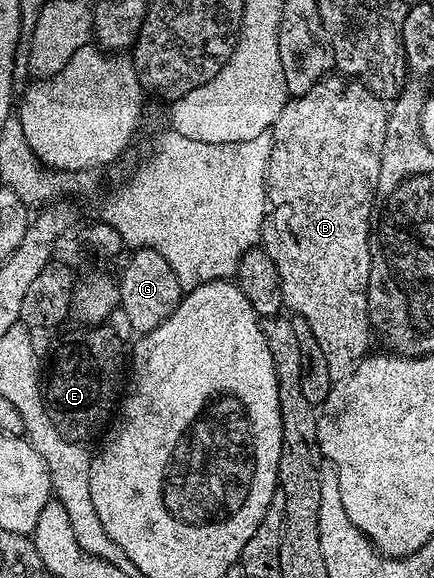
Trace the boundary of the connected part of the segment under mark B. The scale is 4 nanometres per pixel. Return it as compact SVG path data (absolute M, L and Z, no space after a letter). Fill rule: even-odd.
M329 74L301 96L293 96L271 126L273 138L267 175L267 217L260 241L278 270L284 303L295 315L310 322L318 344L332 353L335 381L350 378L360 361L369 355L368 279L370 246L368 228L378 190L382 146L386 142L388 108L362 81L343 74Z

